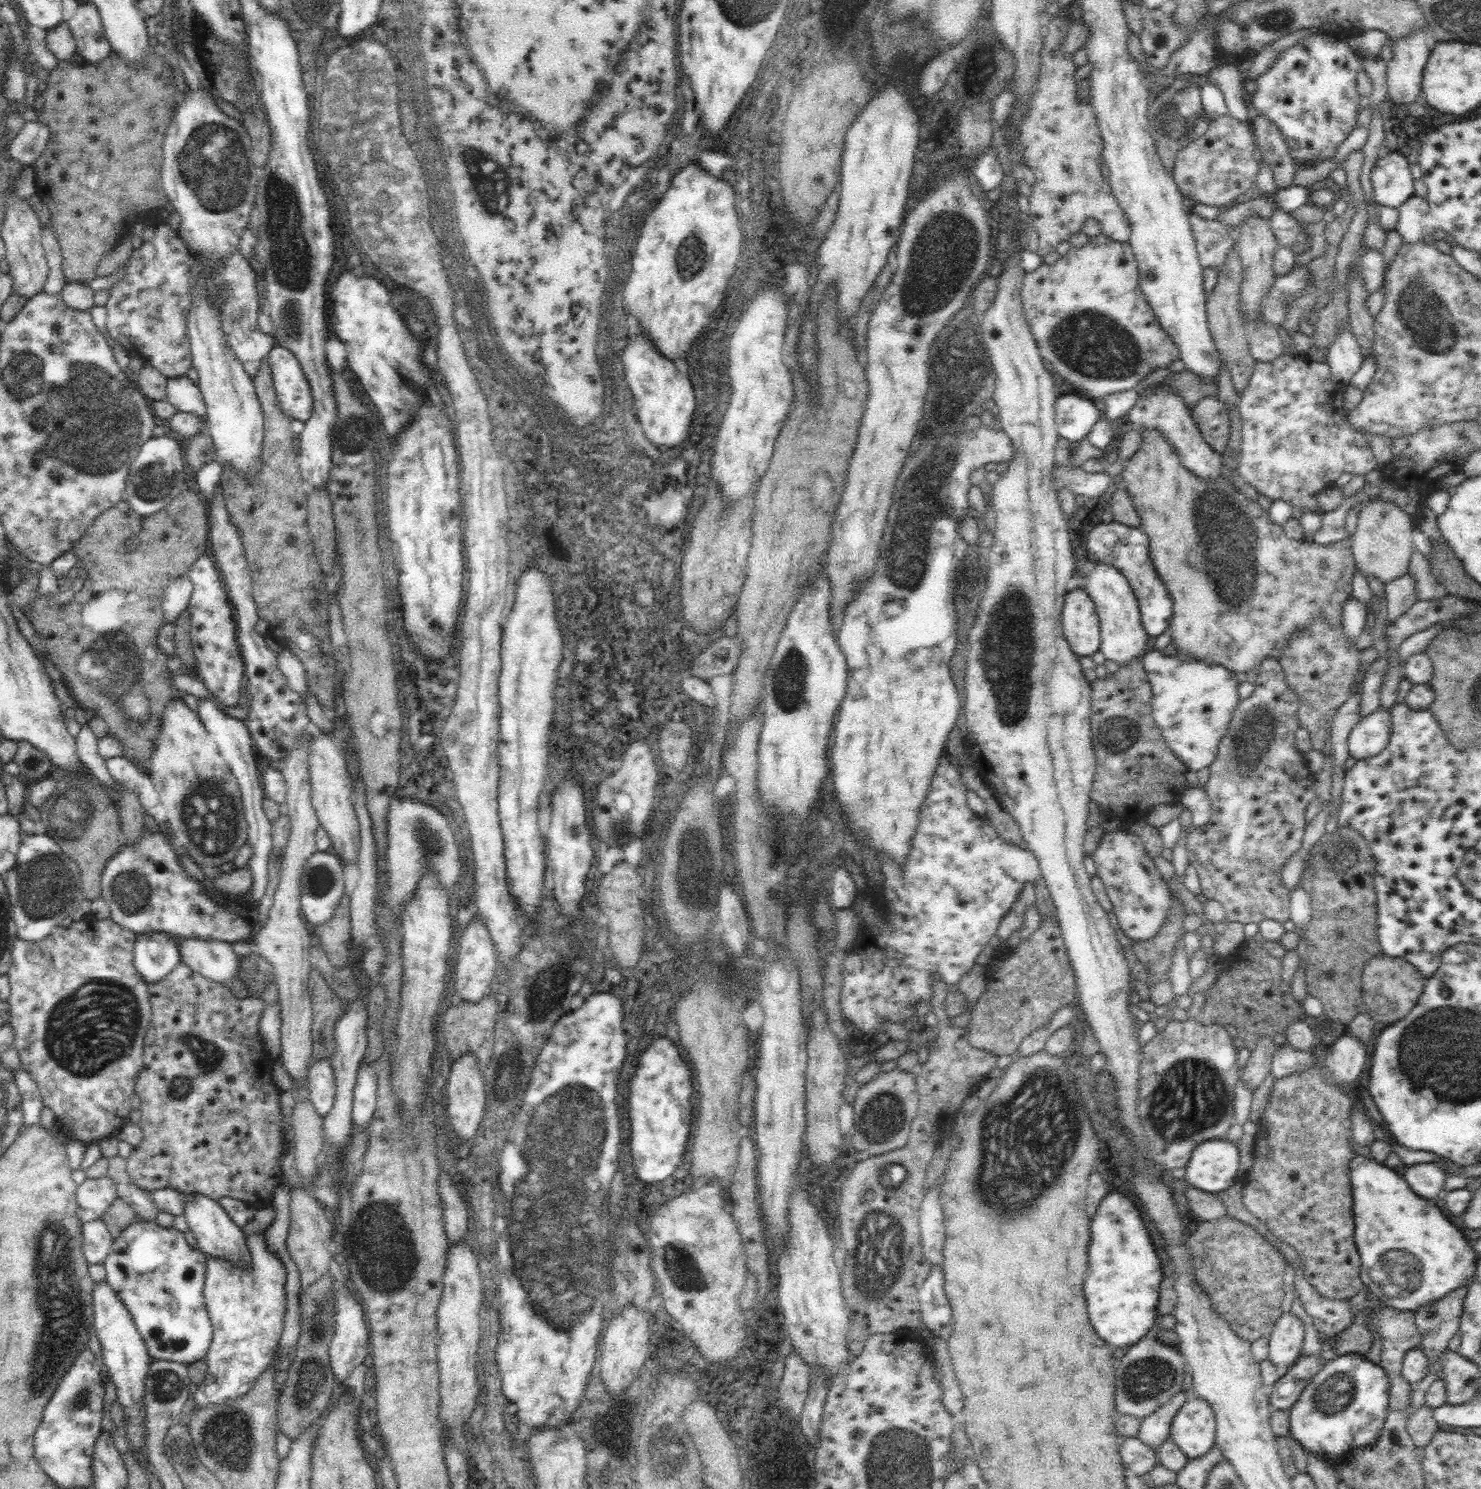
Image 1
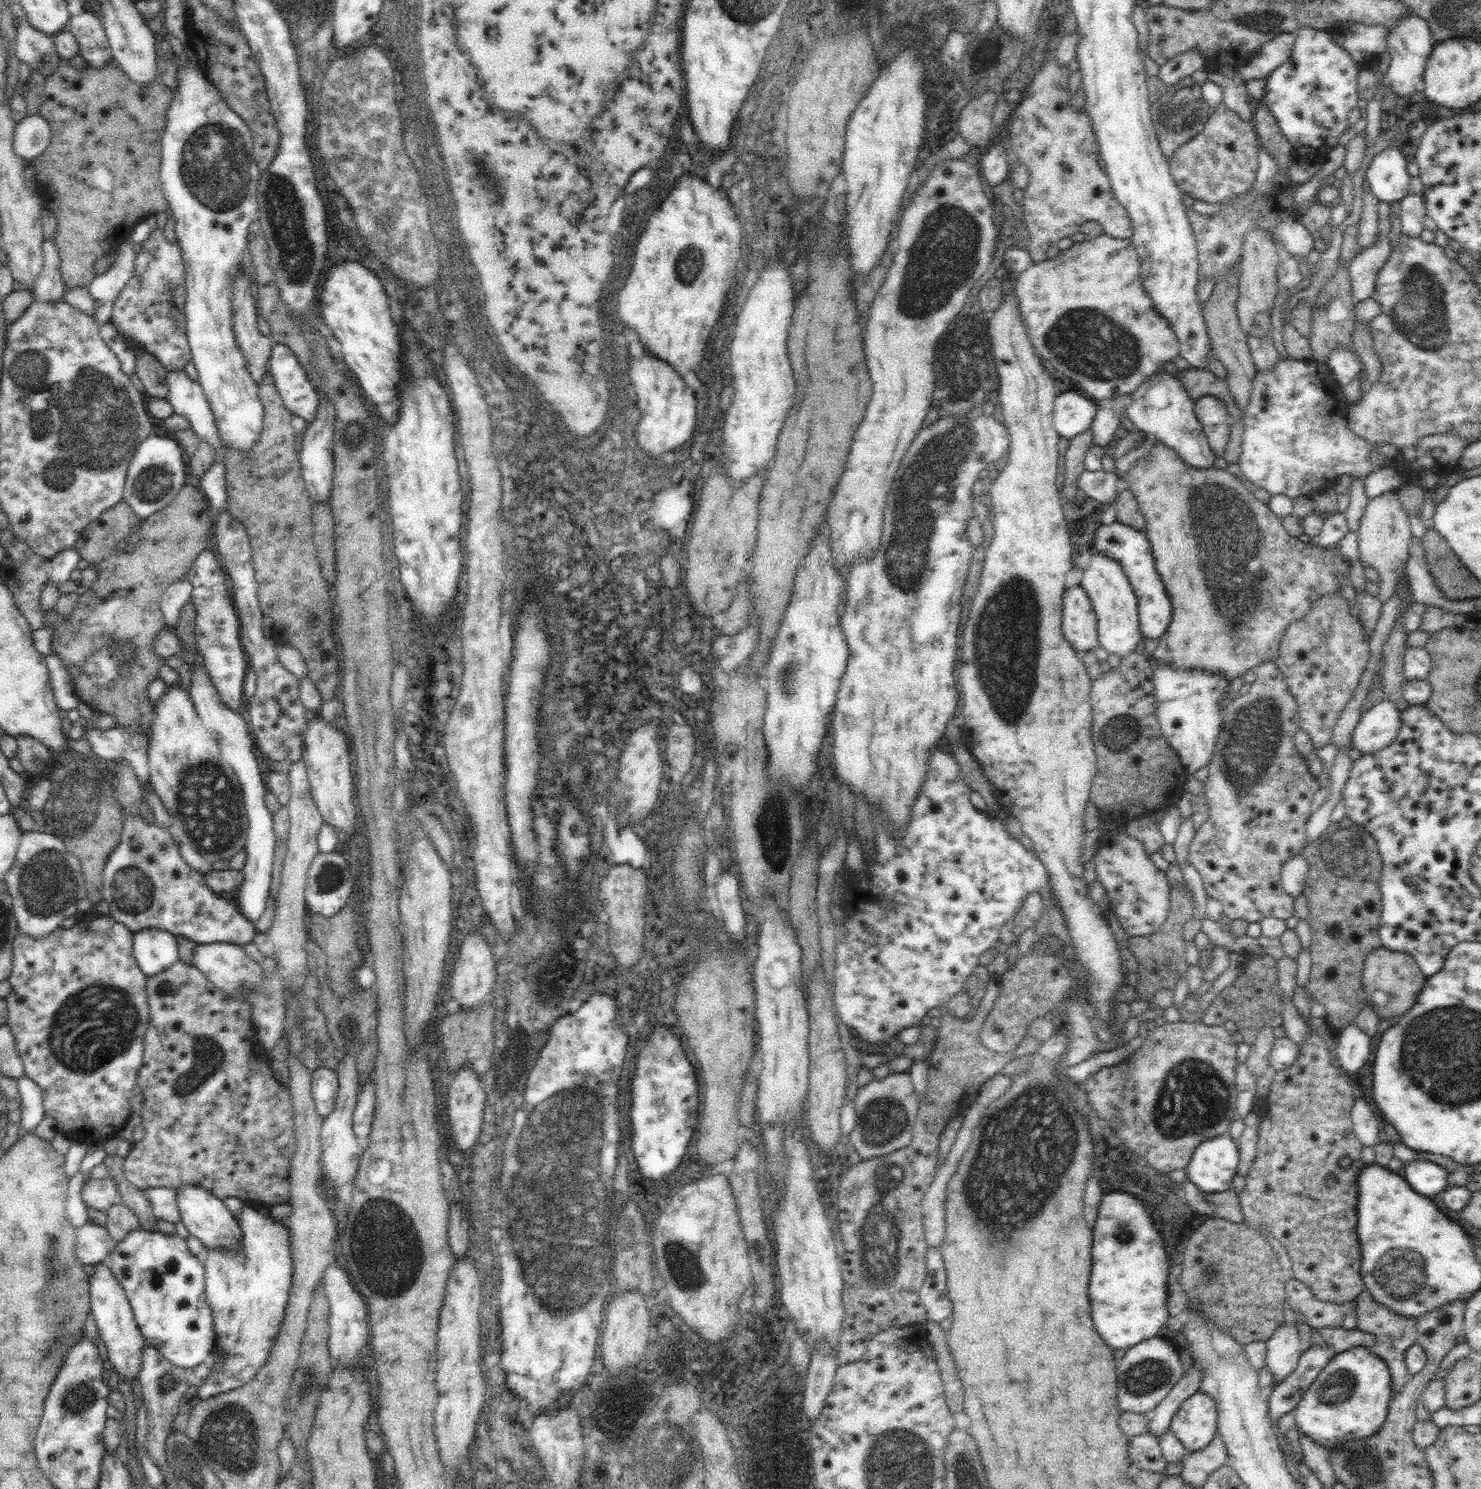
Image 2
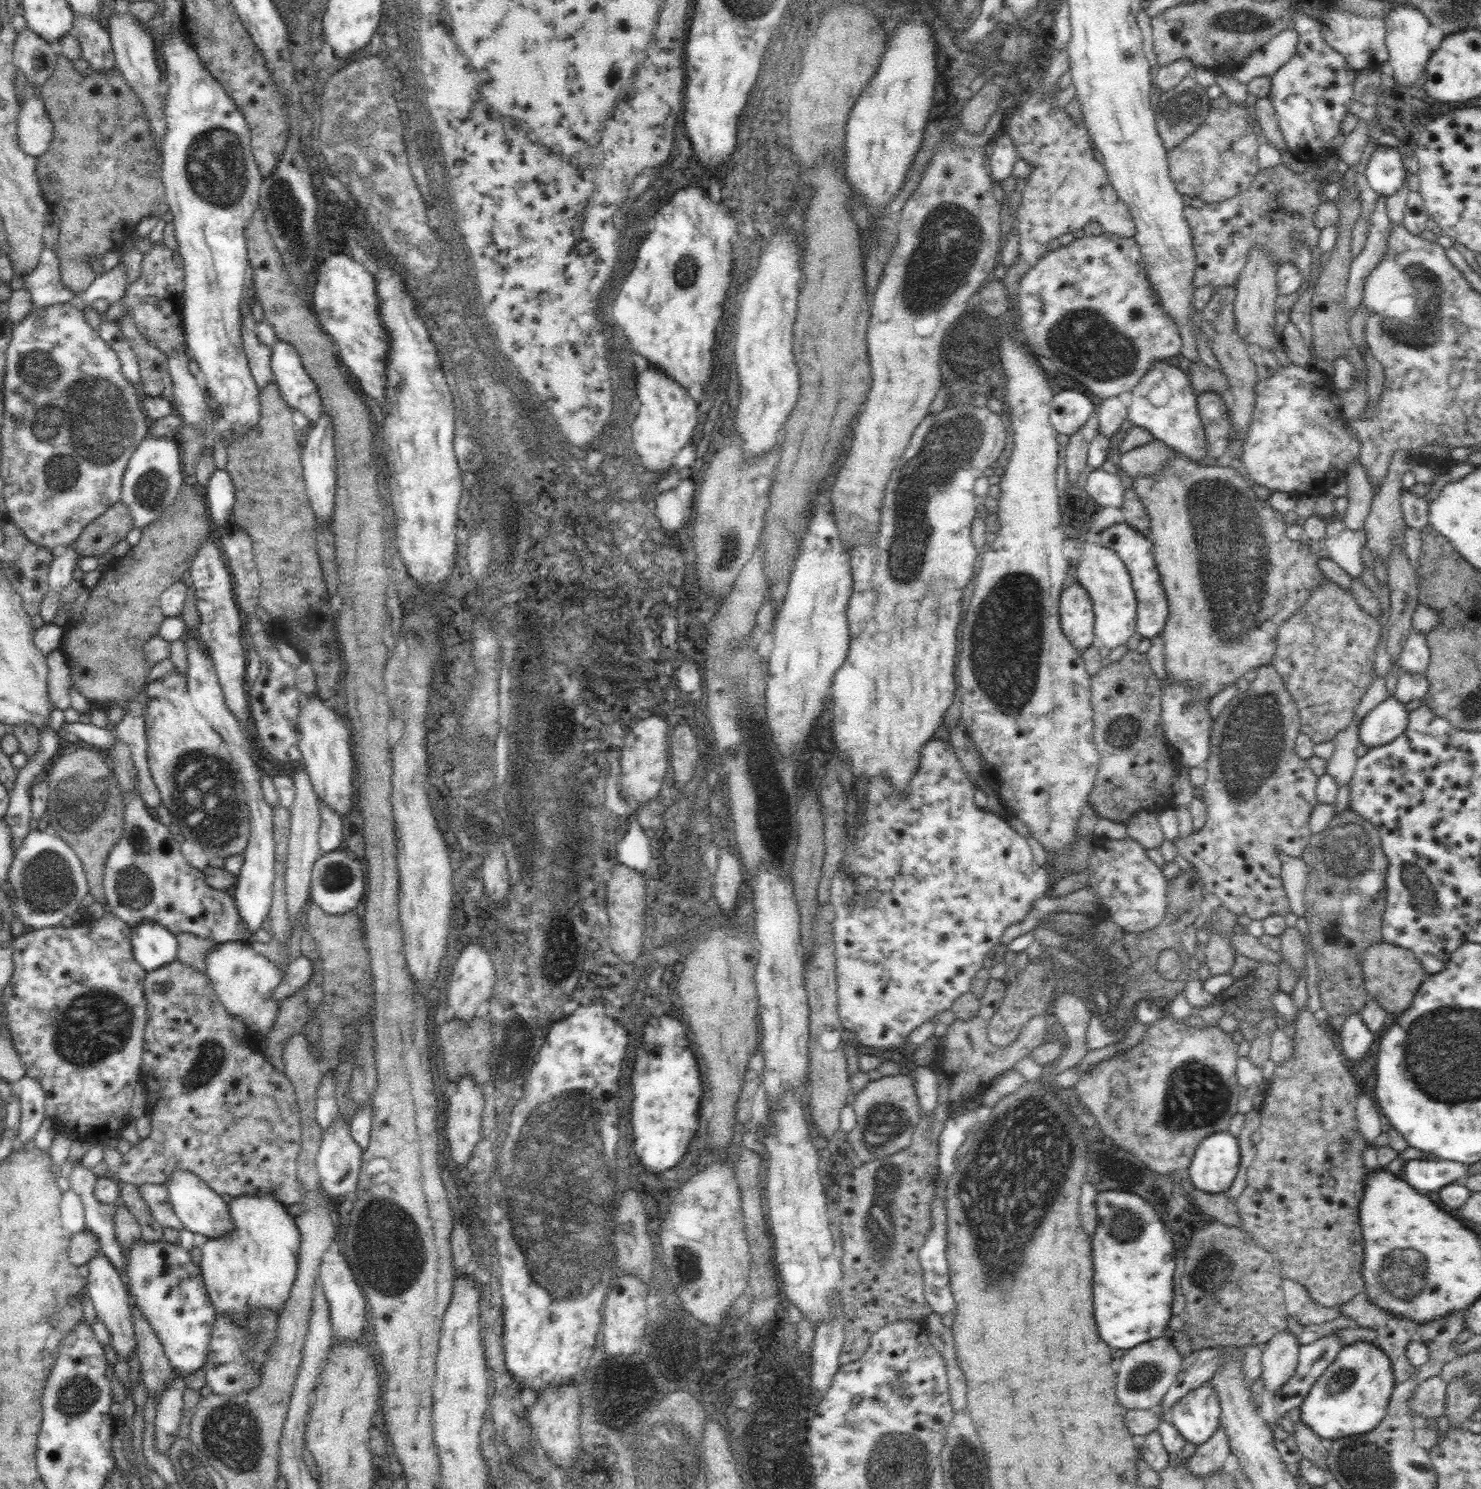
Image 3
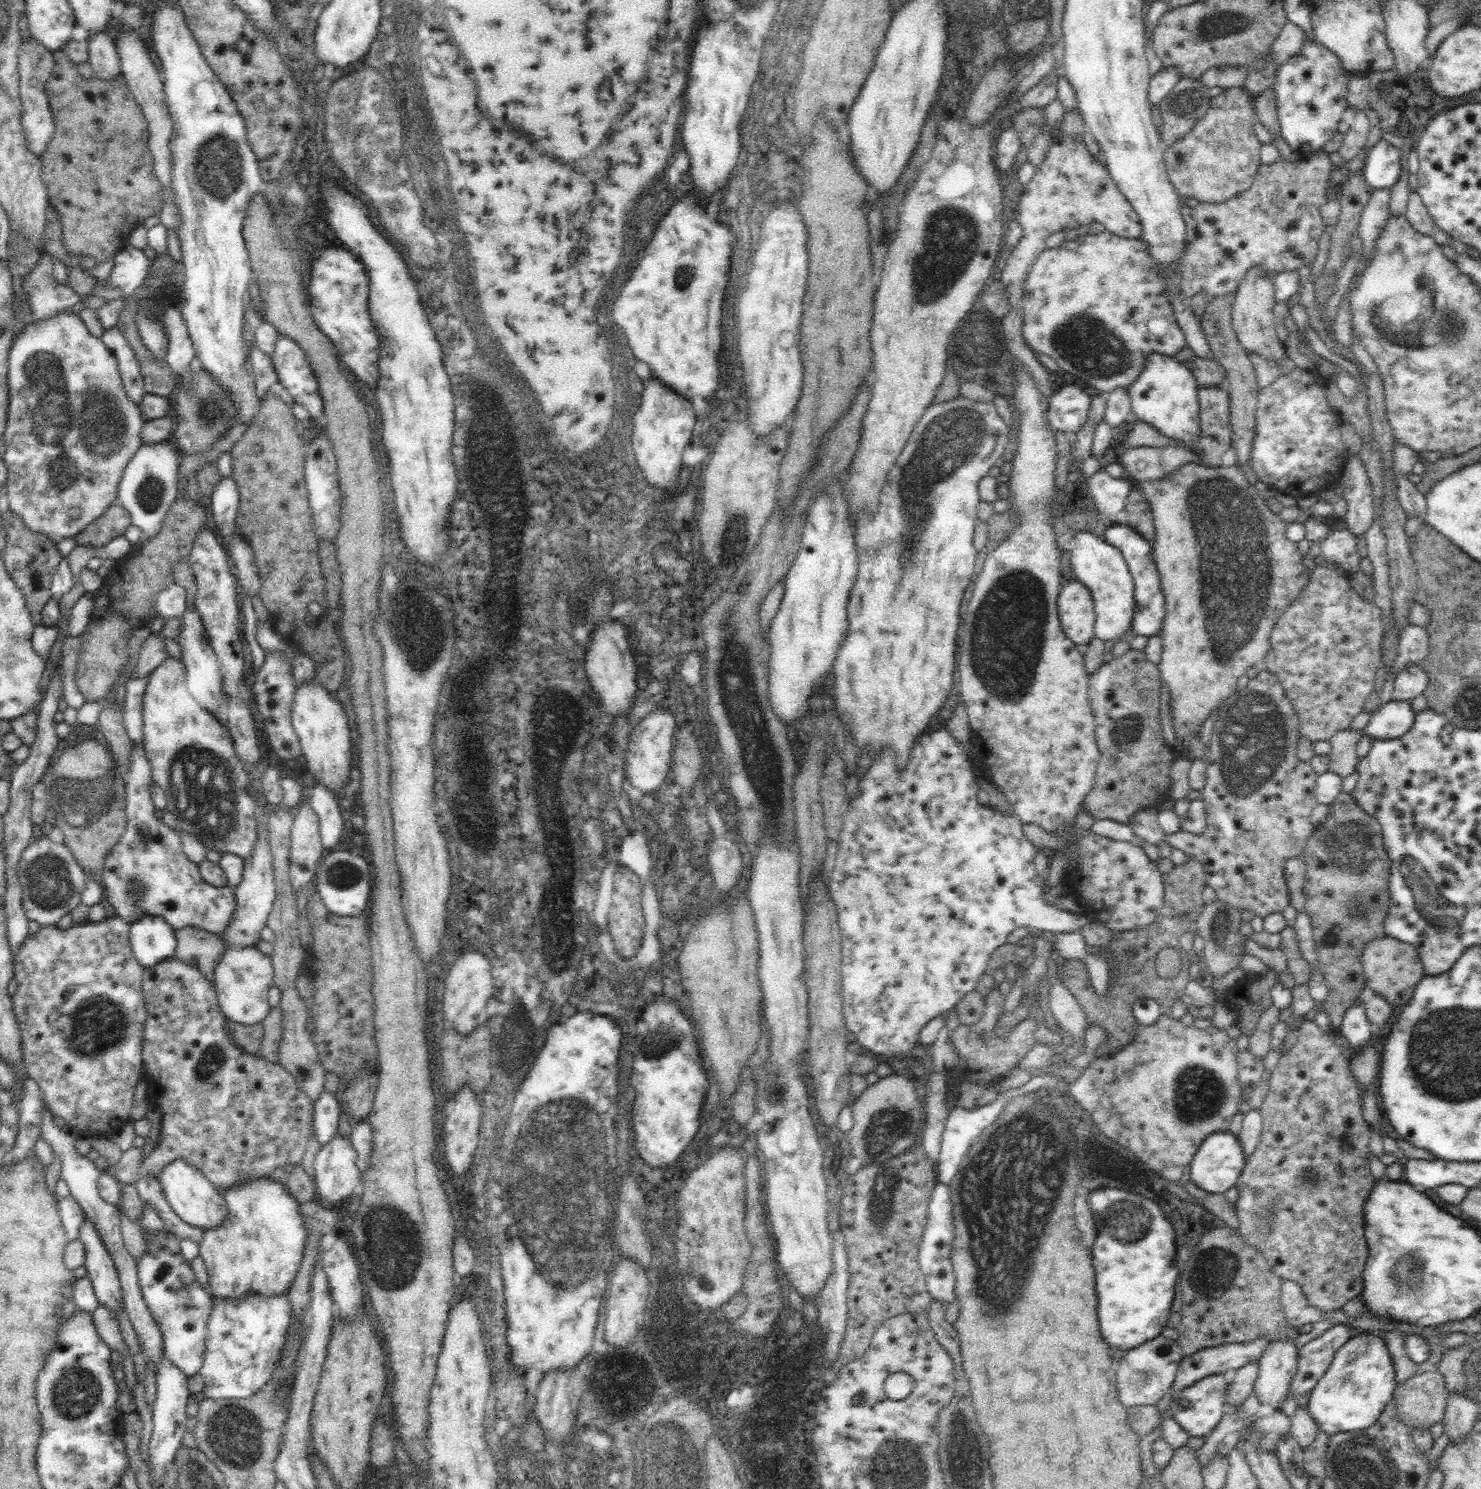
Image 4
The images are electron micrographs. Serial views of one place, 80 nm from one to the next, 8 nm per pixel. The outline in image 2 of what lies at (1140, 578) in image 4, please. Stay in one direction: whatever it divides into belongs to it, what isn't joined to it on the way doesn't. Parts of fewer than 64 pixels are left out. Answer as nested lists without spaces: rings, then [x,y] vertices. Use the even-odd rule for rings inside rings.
[[[1113,522],[1109,525],[1100,526],[1096,536],[1092,536],[1092,544],[1102,554],[1119,562],[1128,577],[1138,601],[1139,625],[1144,637],[1148,639],[1160,639],[1164,636],[1173,617],[1172,603],[1162,582],[1161,576],[1155,567],[1155,560],[1144,531],[1136,530],[1127,524]]]

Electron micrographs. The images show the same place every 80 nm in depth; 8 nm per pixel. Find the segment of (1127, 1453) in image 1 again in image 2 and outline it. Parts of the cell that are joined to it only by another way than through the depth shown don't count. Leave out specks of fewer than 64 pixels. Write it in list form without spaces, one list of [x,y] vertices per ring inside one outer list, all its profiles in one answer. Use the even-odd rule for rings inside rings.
[[[1149,1432],[1130,1438],[1128,1456],[1132,1466],[1155,1473],[1162,1473],[1168,1464],[1163,1457],[1159,1439]]]

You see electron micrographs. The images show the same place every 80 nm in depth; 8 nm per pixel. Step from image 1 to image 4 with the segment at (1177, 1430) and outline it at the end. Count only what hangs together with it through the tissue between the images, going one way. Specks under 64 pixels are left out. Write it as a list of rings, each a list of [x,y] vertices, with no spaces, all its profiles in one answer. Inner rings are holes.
[[[1211,1374],[1194,1382],[1179,1393],[1173,1393],[1169,1408],[1170,1416],[1189,1434],[1189,1436],[1207,1437],[1216,1428],[1223,1414],[1227,1411],[1225,1396],[1230,1386],[1230,1374]]]

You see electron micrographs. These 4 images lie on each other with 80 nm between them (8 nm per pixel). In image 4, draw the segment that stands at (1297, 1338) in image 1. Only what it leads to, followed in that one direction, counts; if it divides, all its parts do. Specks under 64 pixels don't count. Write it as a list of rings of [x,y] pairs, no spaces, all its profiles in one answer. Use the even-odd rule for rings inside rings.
[[[1292,1341],[1270,1342],[1258,1361],[1258,1378],[1254,1393],[1259,1396],[1267,1410],[1280,1410],[1294,1376],[1297,1373],[1299,1350]]]

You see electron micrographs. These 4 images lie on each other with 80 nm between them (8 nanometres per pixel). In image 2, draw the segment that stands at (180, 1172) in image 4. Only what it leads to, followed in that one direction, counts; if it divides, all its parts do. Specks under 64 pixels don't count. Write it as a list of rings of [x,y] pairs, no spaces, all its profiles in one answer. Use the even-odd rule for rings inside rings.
[[[181,1184],[176,1188],[176,1192],[176,1204],[180,1210],[180,1219],[190,1235],[198,1237],[205,1248],[237,1250],[241,1245],[242,1232],[239,1222],[232,1216],[222,1200],[198,1184]]]

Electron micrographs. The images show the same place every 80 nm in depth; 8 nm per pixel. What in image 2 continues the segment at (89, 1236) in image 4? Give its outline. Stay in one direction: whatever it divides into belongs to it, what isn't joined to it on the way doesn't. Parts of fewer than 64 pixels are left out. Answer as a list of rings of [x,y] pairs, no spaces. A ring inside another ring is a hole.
[[[102,1263],[94,1265],[95,1273],[90,1276],[91,1316],[95,1320],[97,1332],[104,1341],[107,1359],[114,1368],[114,1372],[128,1384],[139,1376],[142,1368],[145,1339],[140,1333],[131,1304],[124,1289],[117,1283],[110,1271],[110,1266]]]

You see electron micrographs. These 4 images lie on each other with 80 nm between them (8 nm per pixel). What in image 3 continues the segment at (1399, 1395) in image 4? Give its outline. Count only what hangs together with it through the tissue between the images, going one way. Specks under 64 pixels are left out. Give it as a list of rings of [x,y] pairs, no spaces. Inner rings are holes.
[[[1440,1375],[1433,1376],[1415,1390],[1409,1403],[1413,1410],[1413,1416],[1419,1421],[1420,1418],[1436,1419],[1445,1412],[1445,1396],[1447,1383]]]

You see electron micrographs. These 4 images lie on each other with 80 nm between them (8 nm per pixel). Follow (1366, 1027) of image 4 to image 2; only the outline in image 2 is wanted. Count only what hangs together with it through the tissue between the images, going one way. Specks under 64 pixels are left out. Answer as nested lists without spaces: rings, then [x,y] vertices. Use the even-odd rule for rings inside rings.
[[[1354,1022],[1336,1035],[1332,1043],[1335,1060],[1348,1074],[1356,1074],[1366,1064],[1370,1056],[1370,1039]]]

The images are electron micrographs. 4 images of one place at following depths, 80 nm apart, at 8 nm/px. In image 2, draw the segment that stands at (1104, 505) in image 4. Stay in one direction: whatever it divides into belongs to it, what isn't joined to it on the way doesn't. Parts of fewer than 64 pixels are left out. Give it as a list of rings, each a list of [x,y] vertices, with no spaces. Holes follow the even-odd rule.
[[[1085,468],[1080,473],[1077,487],[1098,502],[1114,505],[1118,496],[1118,490],[1116,489],[1118,478],[1115,471],[1106,472],[1103,468],[1092,471]]]

